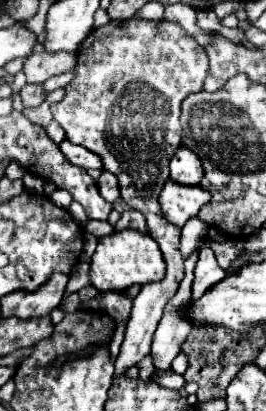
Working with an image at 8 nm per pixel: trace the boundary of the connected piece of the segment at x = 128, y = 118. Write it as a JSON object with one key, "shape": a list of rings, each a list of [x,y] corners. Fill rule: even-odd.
{"shape":[[[136,16],[130,20],[110,20],[106,26],[94,28],[88,34],[88,38],[80,44],[78,60],[76,60],[76,66],[72,68],[76,76],[70,84],[64,86],[64,92],[66,92],[64,98],[60,102],[50,104],[52,116],[64,128],[66,138],[72,144],[80,144],[90,152],[98,154],[102,158],[104,170],[112,172],[118,178],[122,200],[130,208],[146,216],[150,236],[158,242],[166,262],[166,278],[160,282],[150,282],[142,286],[140,294],[134,298],[130,320],[126,324],[126,336],[120,346],[120,354],[114,362],[116,366],[114,378],[124,376],[128,368],[136,366],[144,356],[150,354],[152,334],[156,332],[164,306],[170,302],[170,296],[174,296],[174,292],[178,290],[178,284],[184,276],[184,258],[180,254],[180,228],[176,228],[174,224],[168,224],[162,218],[158,194],[162,190],[162,184],[168,180],[168,162],[182,142],[182,126],[178,122],[180,104],[188,94],[202,90],[202,84],[208,76],[208,68],[210,66],[208,66],[206,50],[178,22],[142,20]]]}

